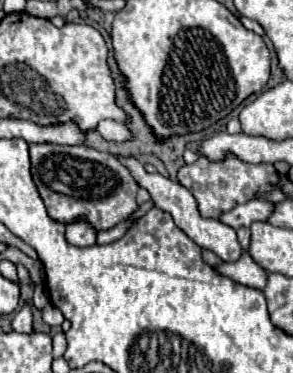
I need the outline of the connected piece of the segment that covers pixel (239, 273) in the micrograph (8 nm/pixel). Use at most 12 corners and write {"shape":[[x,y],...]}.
{"shape":[[242,253],[236,263],[214,267],[246,287],[264,289],[266,271]]}

